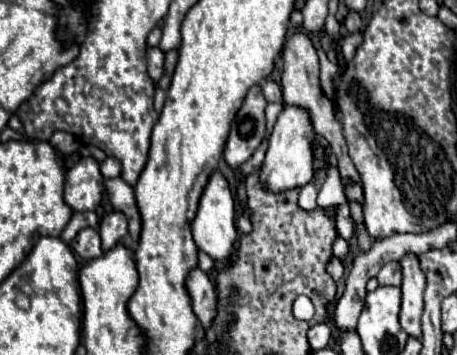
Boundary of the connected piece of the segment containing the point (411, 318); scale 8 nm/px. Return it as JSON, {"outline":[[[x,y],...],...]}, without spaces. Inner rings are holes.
{"outline":[[[404,254],[400,258],[400,268],[402,268],[402,312],[400,312],[400,324],[406,330],[406,334],[420,338],[420,318],[424,310],[424,286],[426,278],[424,272],[420,270],[418,256],[414,254]]]}

